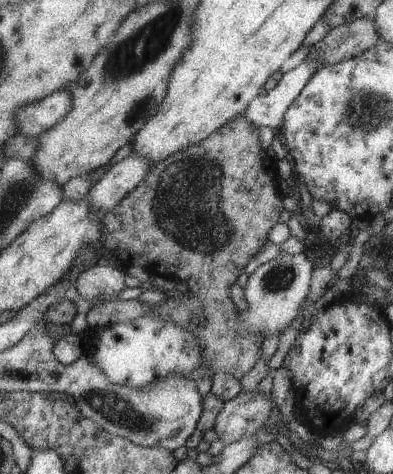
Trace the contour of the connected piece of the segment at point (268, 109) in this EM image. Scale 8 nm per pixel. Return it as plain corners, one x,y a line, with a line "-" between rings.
306,58
293,70
282,74
279,83
267,94
257,95
245,109
243,116
257,128
281,128
285,113
295,97
303,90
313,73
319,69
318,61

